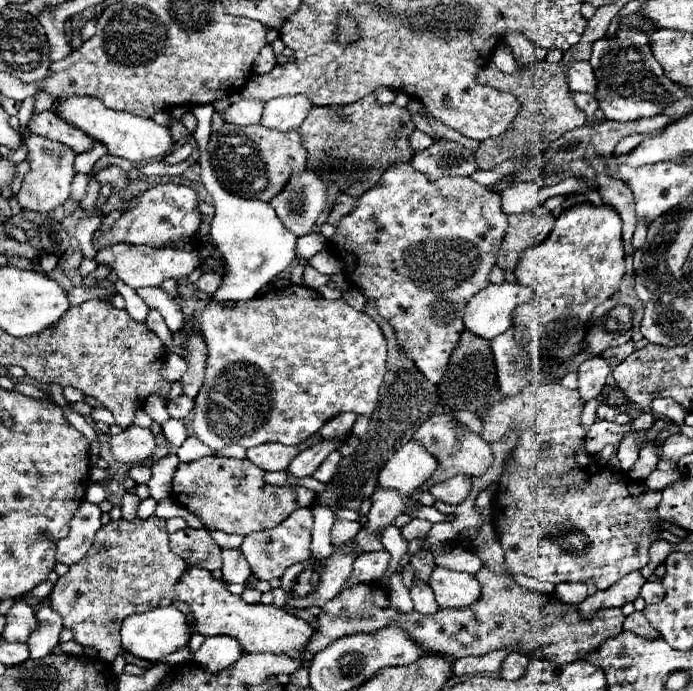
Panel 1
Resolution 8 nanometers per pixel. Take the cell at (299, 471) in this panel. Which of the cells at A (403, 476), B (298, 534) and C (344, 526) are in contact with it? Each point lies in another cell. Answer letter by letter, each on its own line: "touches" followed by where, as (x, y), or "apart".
A: apart
B: apart
C: apart

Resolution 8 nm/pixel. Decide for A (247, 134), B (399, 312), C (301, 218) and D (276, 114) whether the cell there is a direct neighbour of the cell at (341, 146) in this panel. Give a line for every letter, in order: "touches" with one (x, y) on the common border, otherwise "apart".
A: touches (303, 147)
B: touches (381, 177)
C: touches (318, 174)
D: touches (306, 117)

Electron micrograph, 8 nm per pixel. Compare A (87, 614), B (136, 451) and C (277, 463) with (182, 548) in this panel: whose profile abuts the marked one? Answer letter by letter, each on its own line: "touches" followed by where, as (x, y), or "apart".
A: touches (184, 559)
B: apart
C: apart

